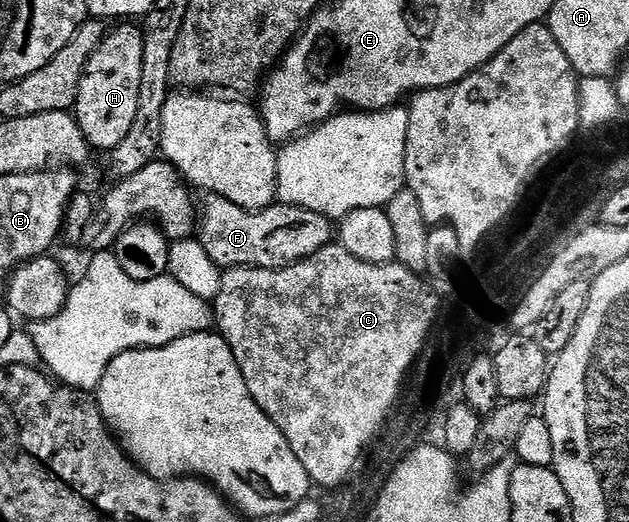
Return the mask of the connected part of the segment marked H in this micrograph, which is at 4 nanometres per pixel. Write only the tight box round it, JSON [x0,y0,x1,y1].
[74,22,144,154]

